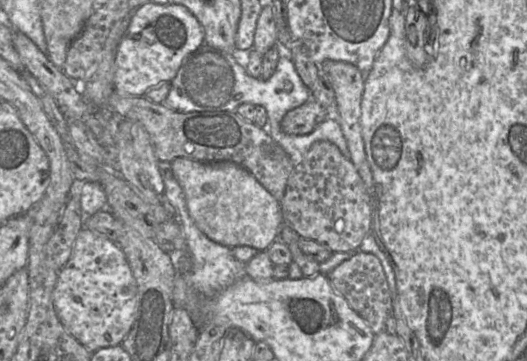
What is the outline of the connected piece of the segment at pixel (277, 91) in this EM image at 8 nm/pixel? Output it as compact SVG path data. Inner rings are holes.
M203 43L184 58L170 86L169 94L163 104L182 113L234 112L244 103L263 106L268 115L266 130L288 153L294 166L303 161L312 144L317 141L333 143L346 159L350 159L347 141L338 120L326 118L306 135L288 135L282 131L281 121L284 115L311 99L310 90L302 82L288 54L281 54L274 74L269 79L262 80L247 74L242 54L236 51L224 51Z

